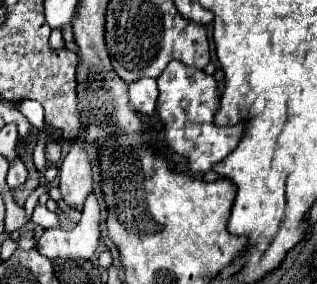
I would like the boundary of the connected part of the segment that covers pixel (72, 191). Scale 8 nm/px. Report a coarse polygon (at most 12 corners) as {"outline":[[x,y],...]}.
{"outline":[[84,140],[62,160],[58,188],[68,206],[84,208],[92,174]]}

